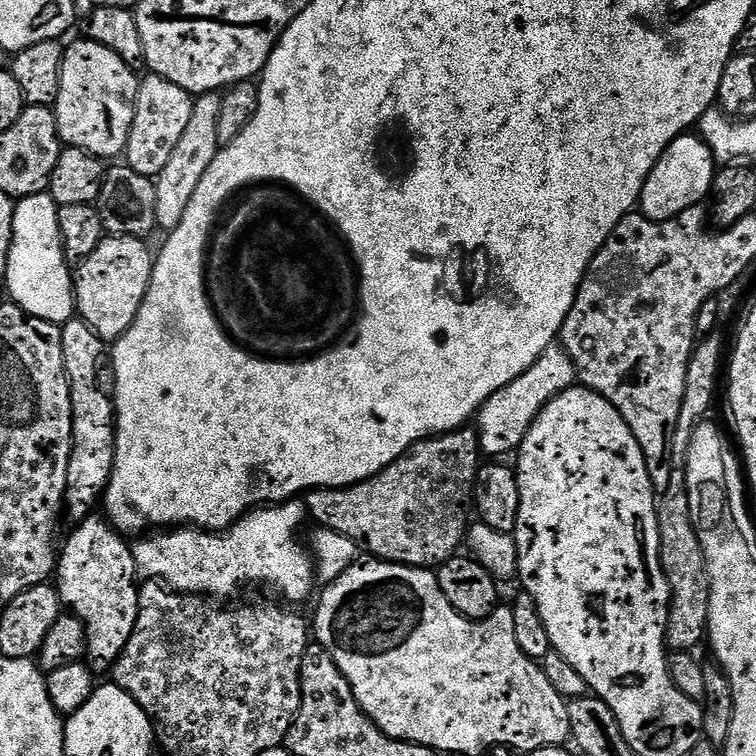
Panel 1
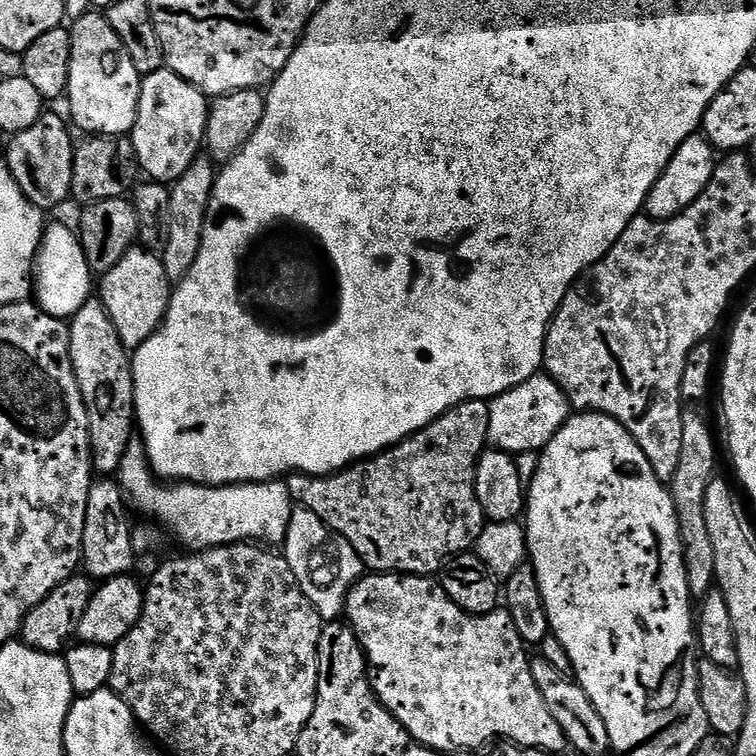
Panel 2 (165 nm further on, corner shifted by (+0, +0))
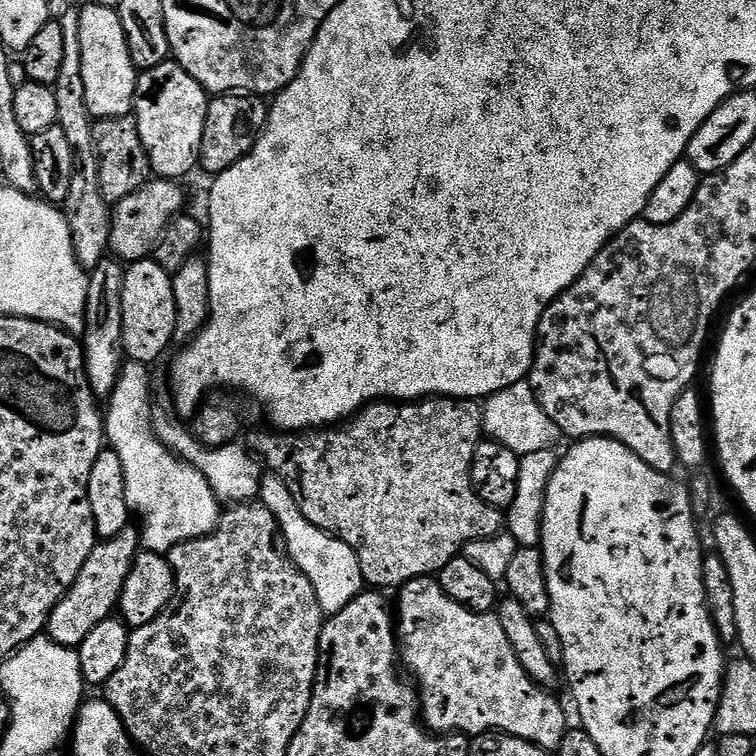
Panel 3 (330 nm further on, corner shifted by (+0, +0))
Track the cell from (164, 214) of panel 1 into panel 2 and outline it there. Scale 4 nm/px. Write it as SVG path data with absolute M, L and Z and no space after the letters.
M197 158L190 168L170 185L170 202L168 203L168 219L162 245L162 259L168 279L173 282L179 282L196 261L208 213L208 203L218 175L217 169L215 167L212 169L212 167L214 164L211 159Z

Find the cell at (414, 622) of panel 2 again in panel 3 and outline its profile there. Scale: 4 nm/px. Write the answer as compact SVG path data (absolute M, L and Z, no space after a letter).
M419 576L403 585L398 595L400 601L394 604L394 616L398 621L402 664L416 675L422 719L433 733L467 734L475 738L479 732L496 732L517 736L540 748L559 749L564 735L570 731L564 708L552 697L551 691L535 684L526 670L522 670L514 654L514 646L510 646L506 630L502 630L502 622L498 622L496 615L492 612L472 612L454 602L442 590L439 579L430 576Z

